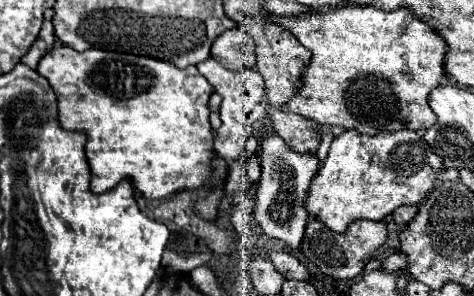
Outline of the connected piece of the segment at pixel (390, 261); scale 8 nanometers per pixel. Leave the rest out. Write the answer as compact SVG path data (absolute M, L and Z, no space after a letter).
M394 252L394 254L390 254L388 258L384 258L384 260L382 260L380 270L384 270L384 272L396 272L398 268L402 268L402 264L404 264L404 262L406 262L406 258L404 258L402 254Z

